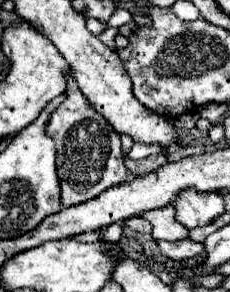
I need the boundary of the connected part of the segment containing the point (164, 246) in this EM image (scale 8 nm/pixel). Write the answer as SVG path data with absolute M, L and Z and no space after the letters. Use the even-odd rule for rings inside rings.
M184 238L178 242L164 242L162 240L162 242L158 242L158 248L170 260L188 260L188 258L202 254L202 244L198 244L190 238Z

